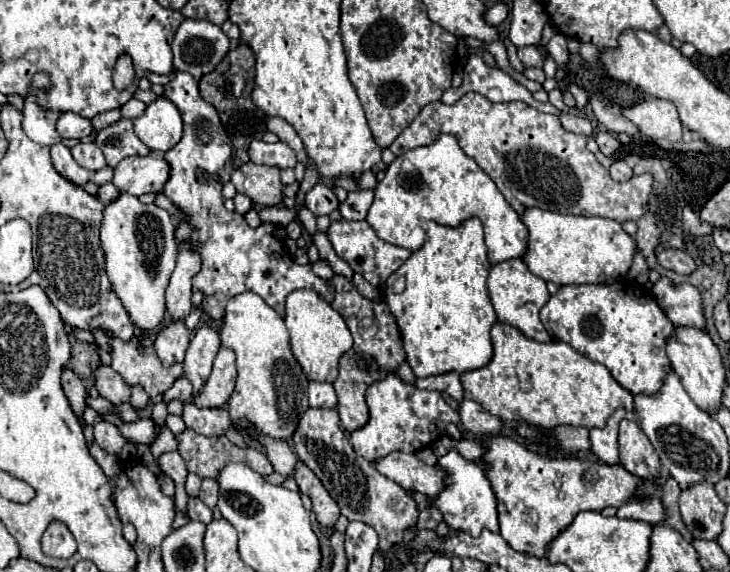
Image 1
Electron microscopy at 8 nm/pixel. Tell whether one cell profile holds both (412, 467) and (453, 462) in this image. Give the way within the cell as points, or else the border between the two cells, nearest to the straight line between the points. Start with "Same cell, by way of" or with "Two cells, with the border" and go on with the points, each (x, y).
Two cells, with the border (409, 492), (421, 493), (430, 501), (436, 499), (446, 488), (445, 482), (448, 476), (446, 469), (437, 464)

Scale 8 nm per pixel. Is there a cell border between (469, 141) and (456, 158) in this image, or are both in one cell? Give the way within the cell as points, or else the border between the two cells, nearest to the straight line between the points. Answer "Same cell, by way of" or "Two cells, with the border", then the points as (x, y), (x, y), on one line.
Two cells, with the border (437, 139), (444, 133), (452, 134), (456, 141), (458, 141), (462, 151), (470, 159), (474, 159), (482, 168), (482, 171)

